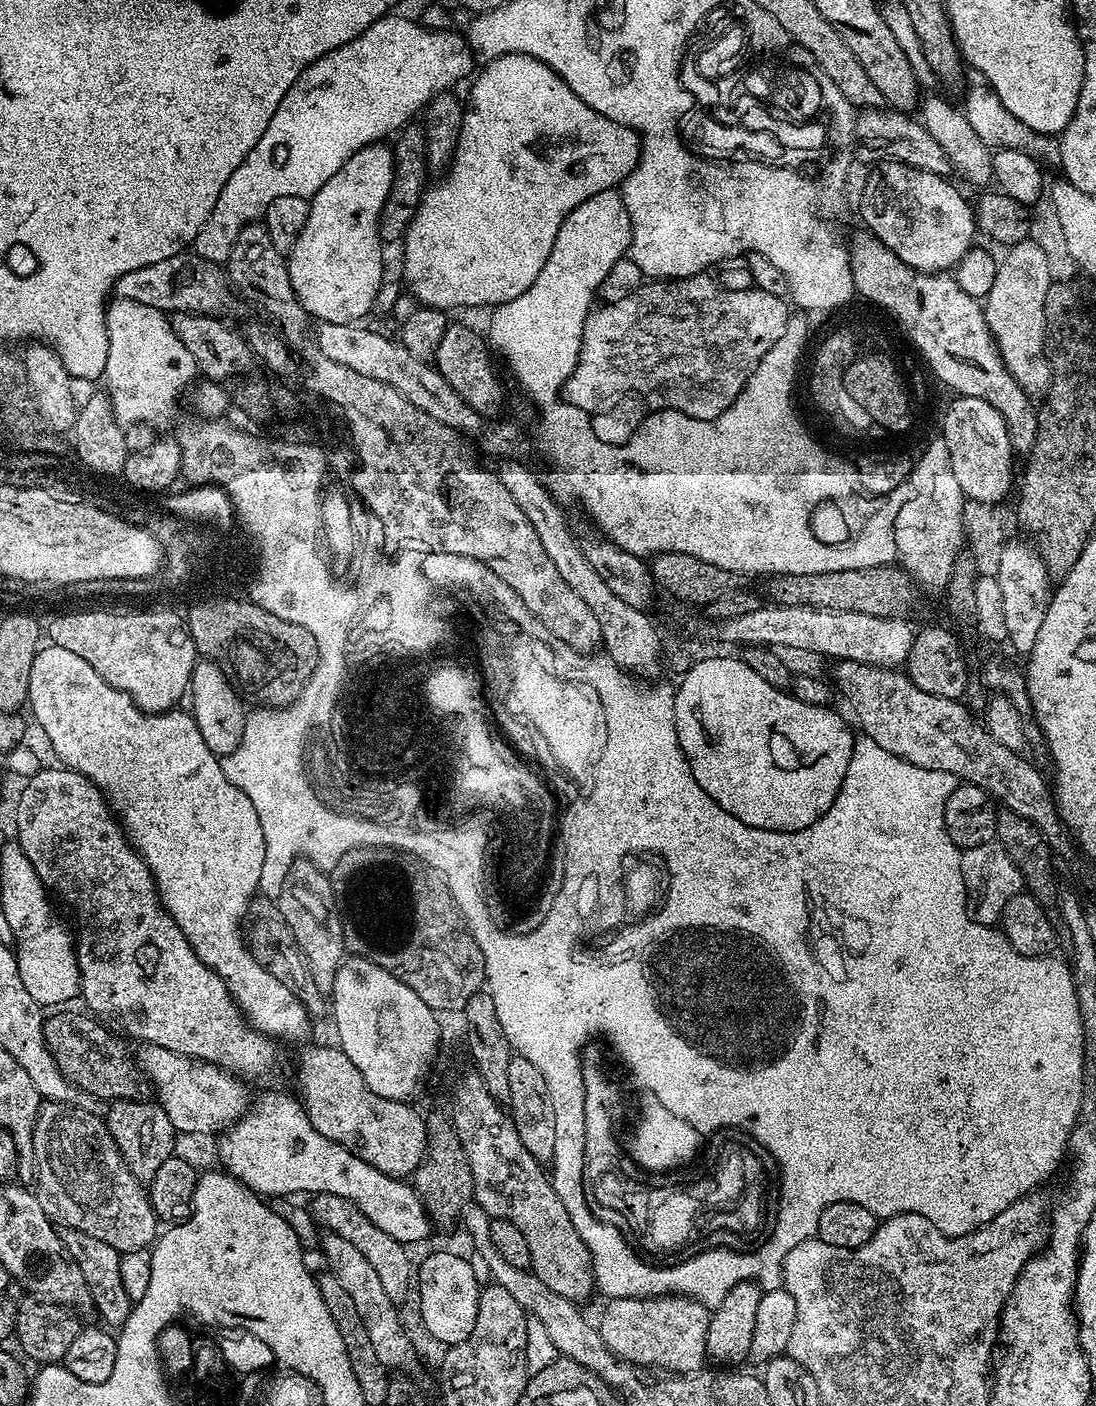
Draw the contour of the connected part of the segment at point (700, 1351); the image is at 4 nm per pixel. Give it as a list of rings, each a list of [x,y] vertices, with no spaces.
[[[635,1296],[609,1299],[598,1319],[599,1332],[614,1355],[632,1364],[666,1368],[672,1374],[696,1373],[706,1364],[710,1309],[691,1296]]]

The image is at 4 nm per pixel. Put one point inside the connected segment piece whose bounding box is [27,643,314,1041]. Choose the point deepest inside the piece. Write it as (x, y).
(198, 833)

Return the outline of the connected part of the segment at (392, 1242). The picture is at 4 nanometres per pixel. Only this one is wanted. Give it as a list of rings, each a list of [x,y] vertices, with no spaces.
[[[320,1192],[313,1195],[312,1216],[321,1224],[321,1229],[329,1232],[337,1232],[346,1242],[354,1242],[358,1250],[362,1250],[362,1255],[378,1270],[378,1278],[382,1278],[382,1286],[386,1286],[386,1294],[397,1302],[403,1302],[408,1296],[408,1287],[414,1284],[414,1268],[408,1265],[409,1249],[405,1245],[399,1244],[390,1234],[378,1230],[375,1220],[366,1218],[362,1210],[354,1202],[346,1198],[338,1198],[338,1194],[326,1194]]]

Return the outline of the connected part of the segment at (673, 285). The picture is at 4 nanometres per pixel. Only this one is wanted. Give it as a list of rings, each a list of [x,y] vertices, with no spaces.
[[[701,274],[699,276],[686,276],[683,280],[657,279],[655,282],[644,282],[626,298],[621,298],[612,303],[601,303],[599,306],[593,307],[584,323],[578,362],[566,378],[562,389],[562,399],[579,408],[592,410],[599,405],[601,400],[606,400],[609,396],[631,394],[639,396],[645,405],[652,410],[661,408],[678,410],[695,420],[713,420],[721,416],[736,401],[738,394],[744,389],[748,379],[751,378],[753,370],[758,366],[758,362],[766,354],[766,350],[770,350],[770,346],[774,346],[774,342],[778,342],[778,338],[782,338],[782,330],[786,330],[788,325],[790,309],[772,292],[759,292],[759,287],[756,286],[746,290],[726,290],[713,277],[712,280],[710,277],[711,275]]]

